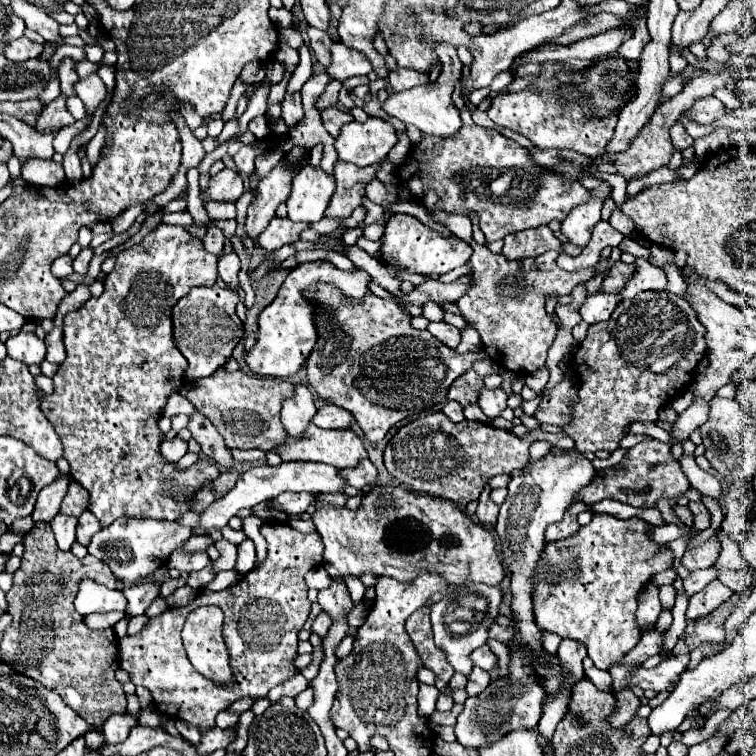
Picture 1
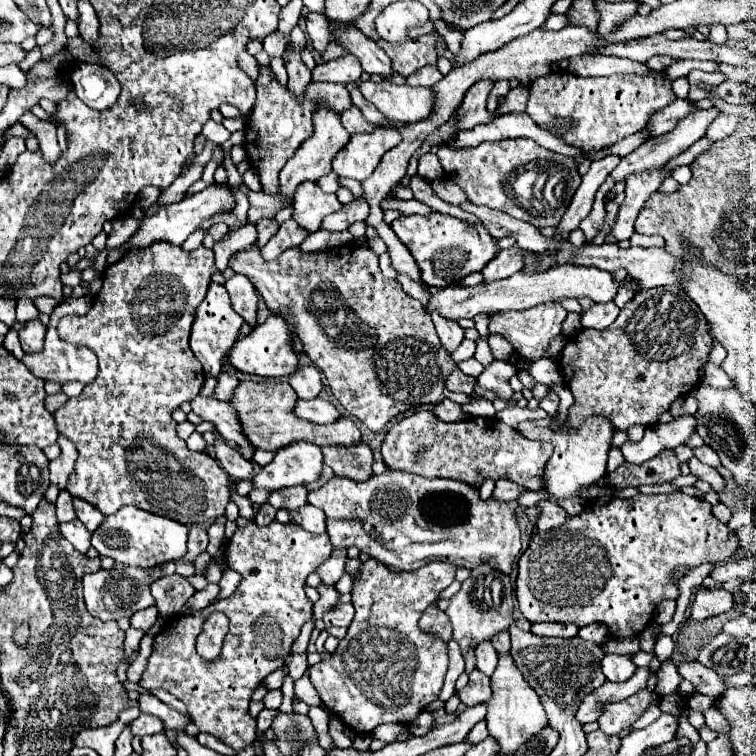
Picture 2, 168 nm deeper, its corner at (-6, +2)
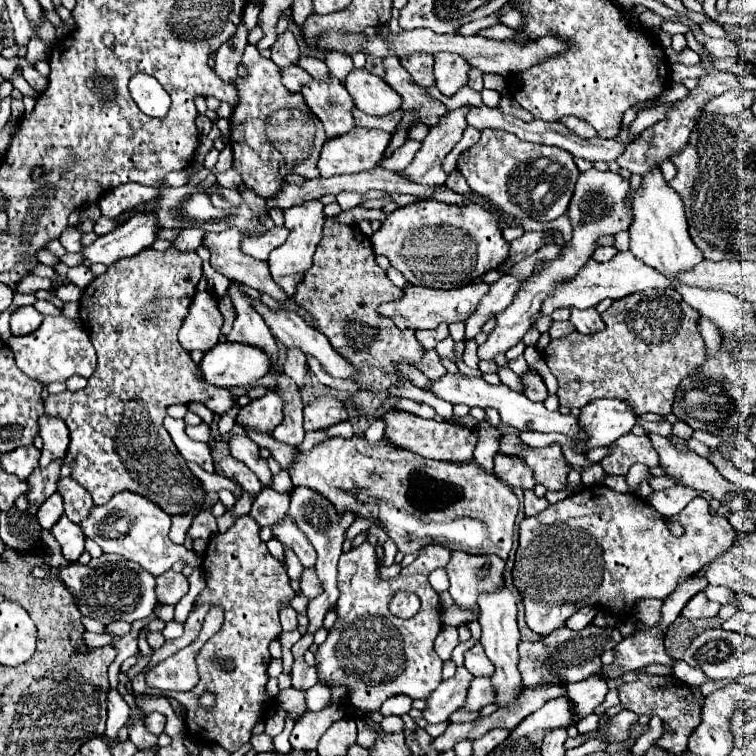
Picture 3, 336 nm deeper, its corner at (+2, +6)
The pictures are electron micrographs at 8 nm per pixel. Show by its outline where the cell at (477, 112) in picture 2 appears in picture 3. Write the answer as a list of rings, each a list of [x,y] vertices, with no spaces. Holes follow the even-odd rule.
[[[460,107],[442,117],[440,123],[432,127],[426,139],[422,141],[422,149],[416,153],[414,161],[404,171],[400,171],[400,175],[420,185],[432,185],[432,187],[444,185],[448,175],[444,173],[442,163],[446,155],[454,149],[454,145],[460,141],[468,125],[464,119],[466,111],[468,107]]]

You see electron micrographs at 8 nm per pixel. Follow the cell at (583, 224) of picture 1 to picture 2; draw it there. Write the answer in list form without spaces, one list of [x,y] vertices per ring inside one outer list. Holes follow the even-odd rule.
[[[714,107],[710,111],[696,111],[688,117],[684,117],[684,121],[678,121],[676,129],[670,131],[670,133],[664,133],[660,137],[654,137],[654,139],[648,139],[644,145],[640,145],[638,149],[634,149],[630,155],[622,157],[620,165],[610,173],[610,177],[616,181],[616,183],[622,183],[626,181],[626,177],[630,177],[632,173],[642,173],[642,171],[652,171],[652,169],[660,169],[664,163],[668,163],[672,157],[680,155],[682,151],[686,151],[692,143],[696,143],[700,137],[706,135],[706,129],[708,125],[714,121],[714,117],[718,115],[720,111]]]

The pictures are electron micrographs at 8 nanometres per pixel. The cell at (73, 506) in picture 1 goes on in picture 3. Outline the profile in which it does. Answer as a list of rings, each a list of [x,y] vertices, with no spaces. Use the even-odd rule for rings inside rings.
[[[54,493],[52,497],[48,497],[48,499],[38,507],[36,519],[38,519],[38,523],[40,523],[44,529],[52,529],[52,525],[58,521],[58,517],[60,517],[62,513],[64,513],[62,497],[60,497],[60,493]]]

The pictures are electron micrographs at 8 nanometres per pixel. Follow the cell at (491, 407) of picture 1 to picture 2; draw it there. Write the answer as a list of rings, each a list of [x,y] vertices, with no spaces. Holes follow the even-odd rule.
[[[494,361],[478,377],[478,385],[482,389],[494,391],[498,399],[510,399],[512,397],[512,389],[510,389],[508,379],[512,375],[516,375],[516,367],[512,363],[508,363],[508,361]]]

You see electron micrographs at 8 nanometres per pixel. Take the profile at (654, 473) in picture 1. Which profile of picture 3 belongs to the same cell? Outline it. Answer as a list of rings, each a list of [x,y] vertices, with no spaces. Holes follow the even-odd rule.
[[[632,433],[620,437],[610,445],[610,453],[600,461],[608,475],[626,475],[630,465],[644,463],[646,467],[658,465],[658,453],[648,437],[636,437]]]

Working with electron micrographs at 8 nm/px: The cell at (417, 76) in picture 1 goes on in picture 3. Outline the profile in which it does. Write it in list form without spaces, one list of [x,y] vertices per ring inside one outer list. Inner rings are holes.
[[[414,53],[414,55],[408,55],[408,57],[400,59],[400,63],[412,75],[416,85],[422,85],[422,87],[432,87],[434,85],[434,75],[432,75],[434,55]]]

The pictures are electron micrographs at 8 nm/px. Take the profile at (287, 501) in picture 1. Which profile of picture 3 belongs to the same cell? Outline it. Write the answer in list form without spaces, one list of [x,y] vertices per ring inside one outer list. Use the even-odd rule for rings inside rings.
[[[282,469],[276,477],[274,477],[274,483],[272,483],[272,489],[274,491],[280,491],[280,493],[284,493],[284,491],[288,491],[288,489],[292,489],[292,481],[290,481],[290,475]]]

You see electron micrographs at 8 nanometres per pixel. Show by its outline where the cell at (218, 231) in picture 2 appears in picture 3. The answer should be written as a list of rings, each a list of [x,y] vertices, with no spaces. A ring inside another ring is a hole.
[[[188,227],[188,229],[182,229],[178,233],[178,237],[172,241],[172,247],[178,249],[178,251],[196,251],[202,243],[202,235],[204,231],[202,229],[196,229],[196,227]]]

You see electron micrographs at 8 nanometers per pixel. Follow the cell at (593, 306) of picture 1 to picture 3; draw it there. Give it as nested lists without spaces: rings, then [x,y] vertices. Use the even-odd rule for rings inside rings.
[[[594,307],[592,309],[584,309],[584,311],[580,311],[580,309],[570,309],[570,311],[572,311],[570,321],[576,325],[576,329],[580,333],[592,335],[592,333],[598,333],[598,331],[604,329],[604,321],[602,321],[600,313]]]

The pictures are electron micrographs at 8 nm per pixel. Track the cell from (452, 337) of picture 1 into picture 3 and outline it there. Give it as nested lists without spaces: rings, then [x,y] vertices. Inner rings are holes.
[[[438,325],[436,329],[428,331],[416,331],[416,339],[424,349],[434,349],[446,337],[448,337],[448,325]]]

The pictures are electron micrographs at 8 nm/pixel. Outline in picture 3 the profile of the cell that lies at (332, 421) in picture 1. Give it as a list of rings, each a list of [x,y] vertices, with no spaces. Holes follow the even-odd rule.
[[[270,391],[264,397],[252,401],[246,407],[240,407],[234,421],[244,429],[256,429],[260,433],[272,433],[276,425],[284,419],[284,401],[278,393]]]

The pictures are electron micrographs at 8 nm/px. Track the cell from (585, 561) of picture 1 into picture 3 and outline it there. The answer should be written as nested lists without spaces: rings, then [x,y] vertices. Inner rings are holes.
[[[590,485],[582,491],[548,505],[536,517],[524,517],[520,521],[520,545],[516,551],[516,565],[512,569],[514,585],[518,587],[524,611],[526,625],[540,637],[552,633],[566,625],[566,619],[574,615],[580,607],[604,607],[618,617],[632,615],[634,603],[638,599],[666,599],[676,583],[684,577],[690,577],[724,553],[736,539],[736,531],[726,517],[712,515],[708,501],[704,497],[692,499],[676,517],[686,529],[682,537],[674,537],[668,529],[668,517],[660,515],[648,501],[636,493],[616,493],[606,485]]]

